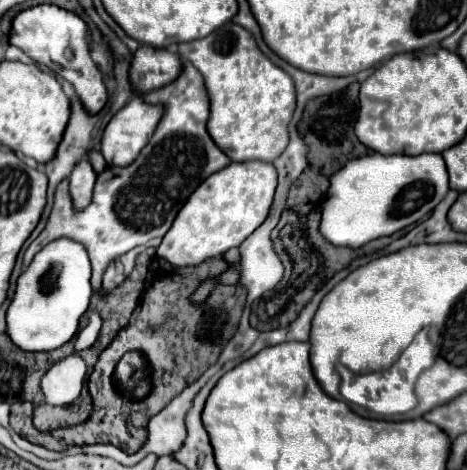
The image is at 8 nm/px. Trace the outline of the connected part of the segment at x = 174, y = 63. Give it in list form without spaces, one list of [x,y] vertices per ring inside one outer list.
[[[141,46],[135,52],[129,68],[129,82],[137,94],[147,94],[171,84],[179,76],[179,66],[181,64],[177,54]]]

